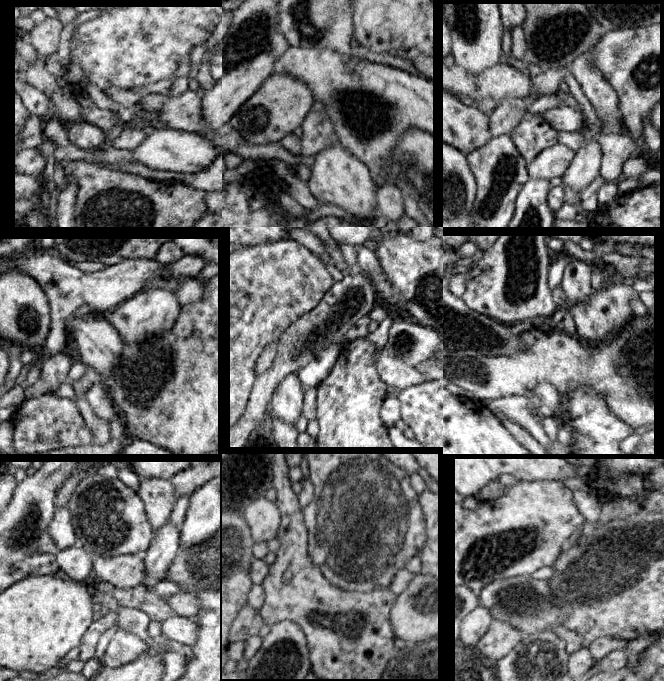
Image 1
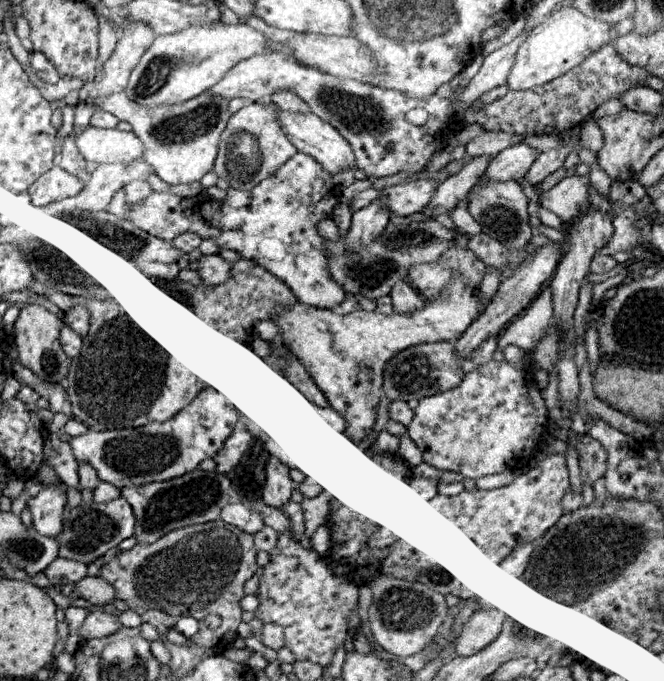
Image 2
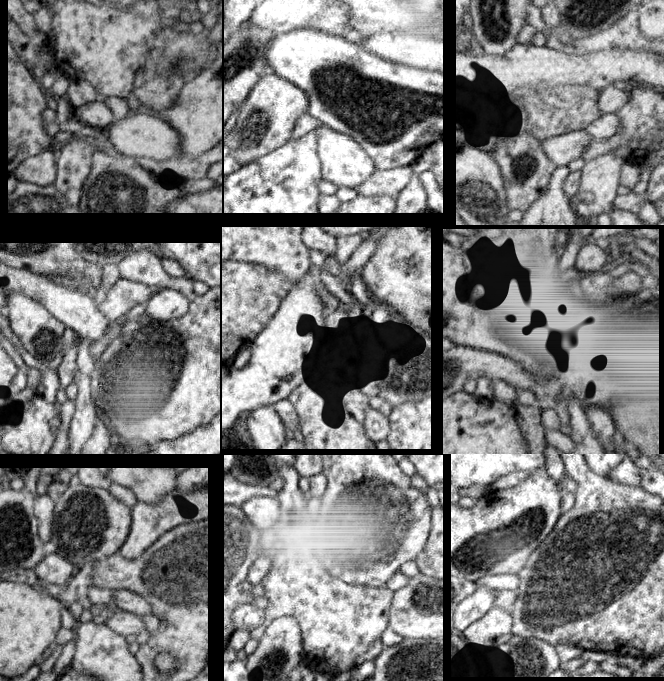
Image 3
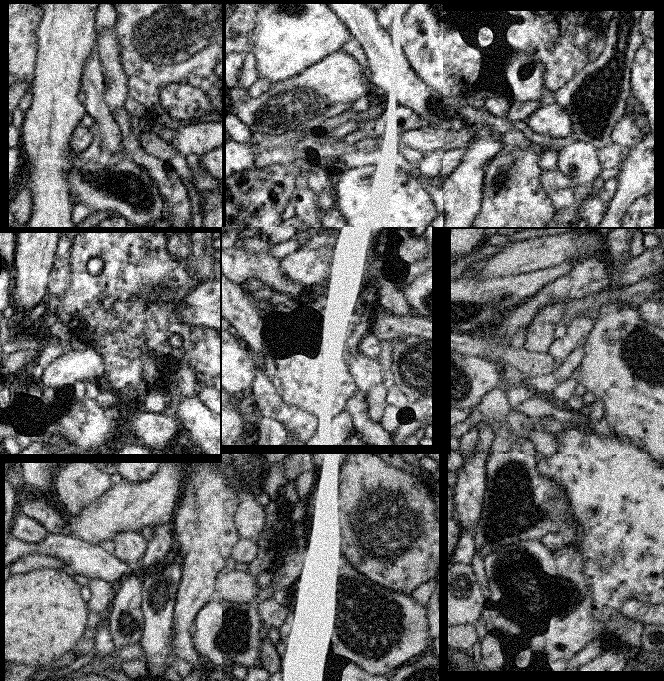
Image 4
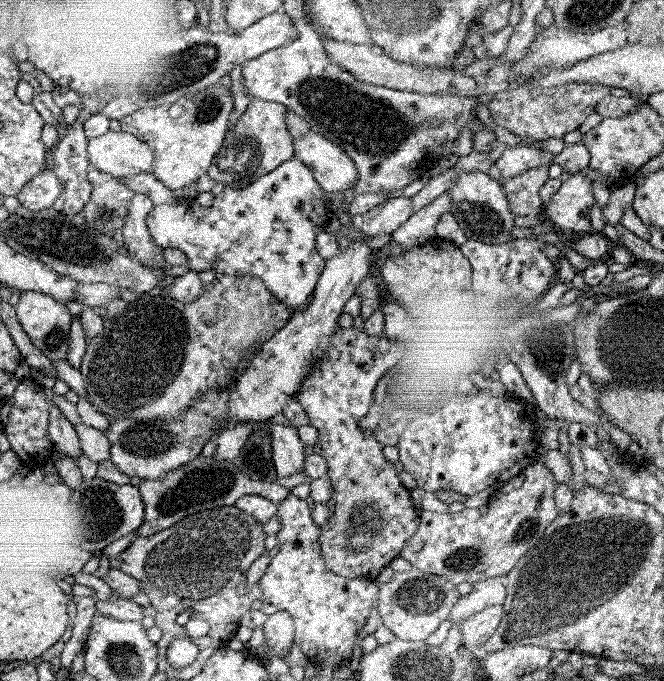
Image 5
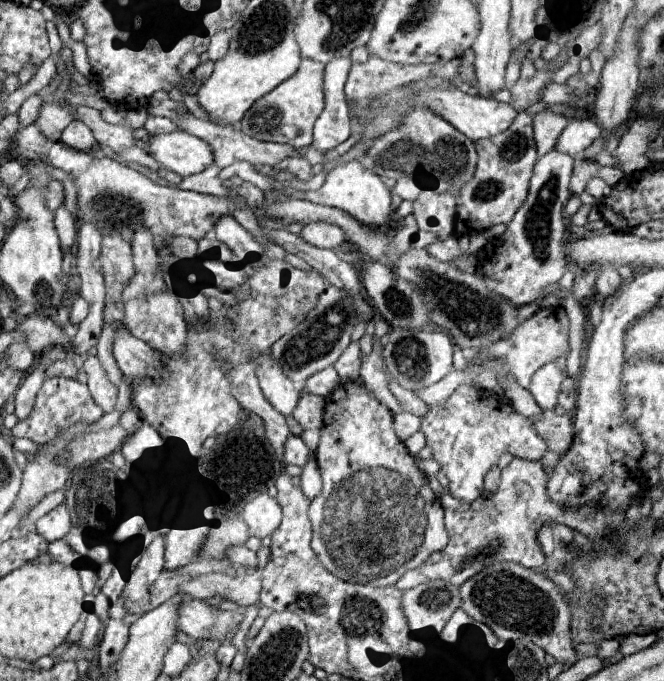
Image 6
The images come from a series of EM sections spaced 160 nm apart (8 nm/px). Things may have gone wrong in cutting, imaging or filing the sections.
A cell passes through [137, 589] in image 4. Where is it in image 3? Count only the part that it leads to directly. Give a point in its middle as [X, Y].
[150, 521]

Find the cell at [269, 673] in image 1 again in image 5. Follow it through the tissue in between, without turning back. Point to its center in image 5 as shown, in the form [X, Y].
[279, 630]

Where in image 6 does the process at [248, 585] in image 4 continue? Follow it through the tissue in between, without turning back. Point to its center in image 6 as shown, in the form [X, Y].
[234, 591]

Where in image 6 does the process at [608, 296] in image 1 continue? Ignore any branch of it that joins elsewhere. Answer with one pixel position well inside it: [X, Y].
[602, 467]

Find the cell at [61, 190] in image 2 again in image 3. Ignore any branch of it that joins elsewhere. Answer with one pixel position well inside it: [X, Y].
[41, 170]

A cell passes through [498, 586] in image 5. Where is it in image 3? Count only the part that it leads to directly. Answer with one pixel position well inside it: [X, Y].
[474, 608]

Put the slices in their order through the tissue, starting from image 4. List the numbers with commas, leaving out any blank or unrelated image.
4, 6, 1, 3, 5, 2

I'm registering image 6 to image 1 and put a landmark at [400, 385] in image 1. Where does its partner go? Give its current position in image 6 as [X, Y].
[405, 401]

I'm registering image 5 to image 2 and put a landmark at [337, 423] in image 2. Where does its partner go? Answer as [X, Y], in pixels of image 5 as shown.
[322, 445]

